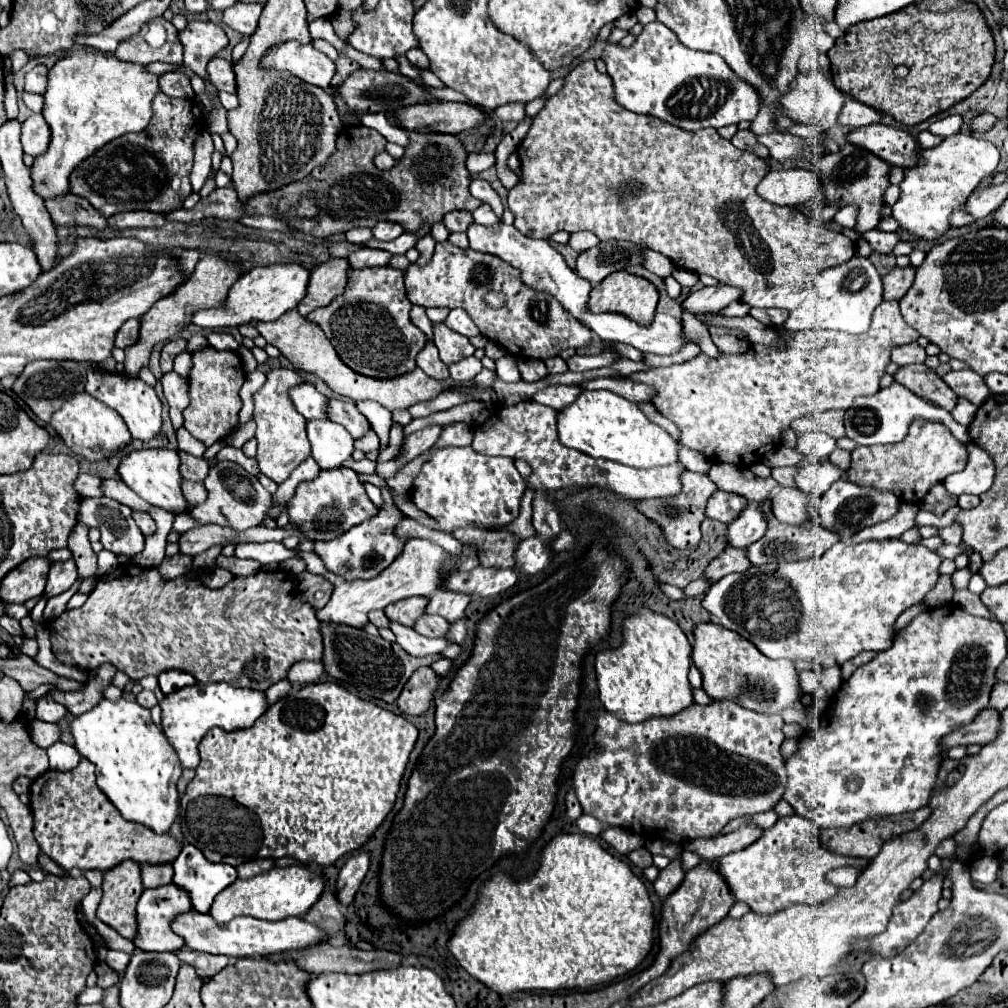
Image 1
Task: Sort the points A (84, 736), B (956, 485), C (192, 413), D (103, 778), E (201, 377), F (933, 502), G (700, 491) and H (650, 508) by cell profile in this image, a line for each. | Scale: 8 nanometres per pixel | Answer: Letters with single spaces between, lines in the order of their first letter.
A D
B
C E
F
G H

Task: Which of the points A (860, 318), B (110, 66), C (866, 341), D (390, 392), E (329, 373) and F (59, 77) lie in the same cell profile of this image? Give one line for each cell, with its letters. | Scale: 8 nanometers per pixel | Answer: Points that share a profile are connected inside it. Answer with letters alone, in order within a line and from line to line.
A
B F
C
D E

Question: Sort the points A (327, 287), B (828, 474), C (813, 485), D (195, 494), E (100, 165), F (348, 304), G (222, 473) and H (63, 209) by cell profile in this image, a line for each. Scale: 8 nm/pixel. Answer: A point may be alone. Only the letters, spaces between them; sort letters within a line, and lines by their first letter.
A
B C
D
E
F
G
H

